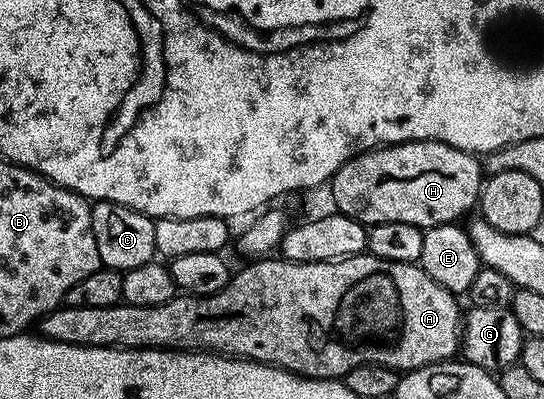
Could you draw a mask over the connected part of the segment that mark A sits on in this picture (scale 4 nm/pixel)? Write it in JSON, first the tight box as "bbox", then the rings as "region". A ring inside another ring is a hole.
{"bbox":[38,255,462,379],"region":[[[269,255],[263,259],[252,259],[245,269],[236,269],[231,279],[218,291],[209,297],[189,297],[177,295],[165,305],[158,307],[138,307],[121,303],[114,307],[57,307],[52,312],[40,318],[38,322],[39,336],[48,337],[58,343],[85,345],[86,347],[106,347],[107,349],[174,349],[177,351],[211,351],[217,355],[231,355],[237,359],[260,361],[264,365],[274,365],[277,369],[289,369],[299,377],[317,377],[318,379],[343,379],[354,367],[363,365],[381,365],[397,371],[407,371],[433,365],[439,361],[451,361],[462,349],[462,309],[457,294],[446,291],[434,279],[426,275],[419,264],[406,261],[387,261],[381,257],[361,255],[358,257],[343,257],[340,261],[323,261],[322,263],[298,263],[285,261]]]}

